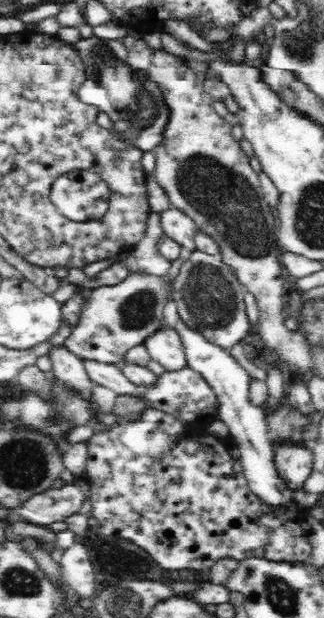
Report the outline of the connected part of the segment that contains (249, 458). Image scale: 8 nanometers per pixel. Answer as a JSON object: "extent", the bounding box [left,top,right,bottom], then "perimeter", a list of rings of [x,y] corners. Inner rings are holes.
{"extent":[175,319,293,506],"perimeter":[[[179,319],[175,330],[180,334],[181,342],[186,356],[186,367],[198,372],[210,389],[218,397],[217,418],[220,419],[229,431],[229,437],[233,440],[235,452],[238,454],[244,476],[248,481],[248,487],[252,493],[260,497],[264,504],[270,506],[286,506],[291,503],[293,493],[286,481],[278,474],[274,458],[274,444],[269,440],[268,427],[265,422],[266,413],[261,406],[254,405],[249,400],[250,376],[246,369],[242,368],[230,351],[210,343],[202,334],[190,330]]]}

